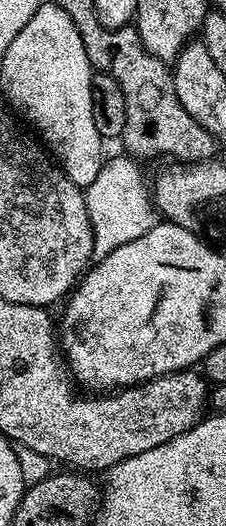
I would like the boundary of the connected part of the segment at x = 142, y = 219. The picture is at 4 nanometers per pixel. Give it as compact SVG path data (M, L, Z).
M124 158L102 162L99 177L84 188L87 213L93 223L93 253L97 257L119 249L119 245L127 245L127 241L135 241L135 237L143 237L155 222L155 207L147 190L147 179L145 183L137 168L140 166L132 158Z

